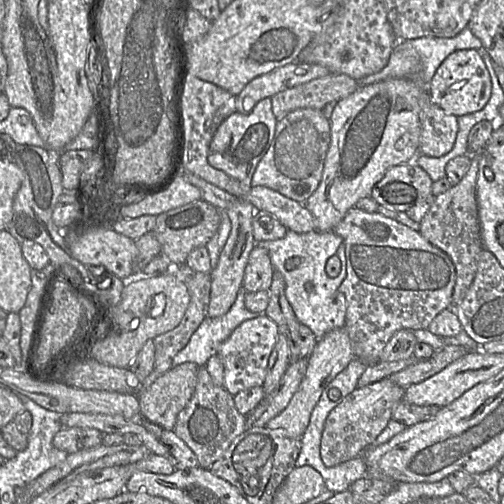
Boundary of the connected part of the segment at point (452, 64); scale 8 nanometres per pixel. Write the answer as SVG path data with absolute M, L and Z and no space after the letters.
M462 49L449 54L427 85L433 103L447 114L461 116L481 110L491 96L491 78L478 50Z

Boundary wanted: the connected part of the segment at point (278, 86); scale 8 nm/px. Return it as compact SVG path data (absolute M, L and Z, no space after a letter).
M294 61L272 71L257 76L248 82L236 96L236 111L249 113L263 98L297 85L309 82L330 74L330 71L319 64Z

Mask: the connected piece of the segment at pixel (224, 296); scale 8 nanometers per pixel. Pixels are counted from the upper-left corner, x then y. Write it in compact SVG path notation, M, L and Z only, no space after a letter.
M236 199L225 211L231 221L231 231L220 253L216 267L210 272L211 291L207 316L211 318L224 315L233 305L238 291L243 286L244 271L249 254L256 245L252 228L255 212L253 204L244 199Z

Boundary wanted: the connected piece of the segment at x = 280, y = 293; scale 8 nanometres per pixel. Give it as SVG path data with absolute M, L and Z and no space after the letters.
M274 270L269 292L269 303L265 310L271 320L279 327L280 333L285 334L289 343L290 362L303 359L297 347L297 331L300 325L290 303L285 295L285 281L282 274Z

